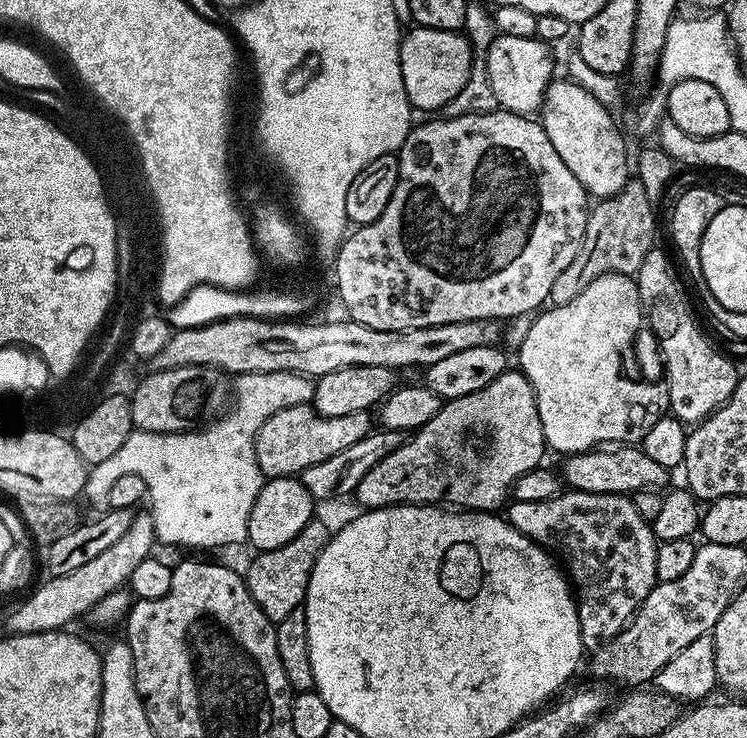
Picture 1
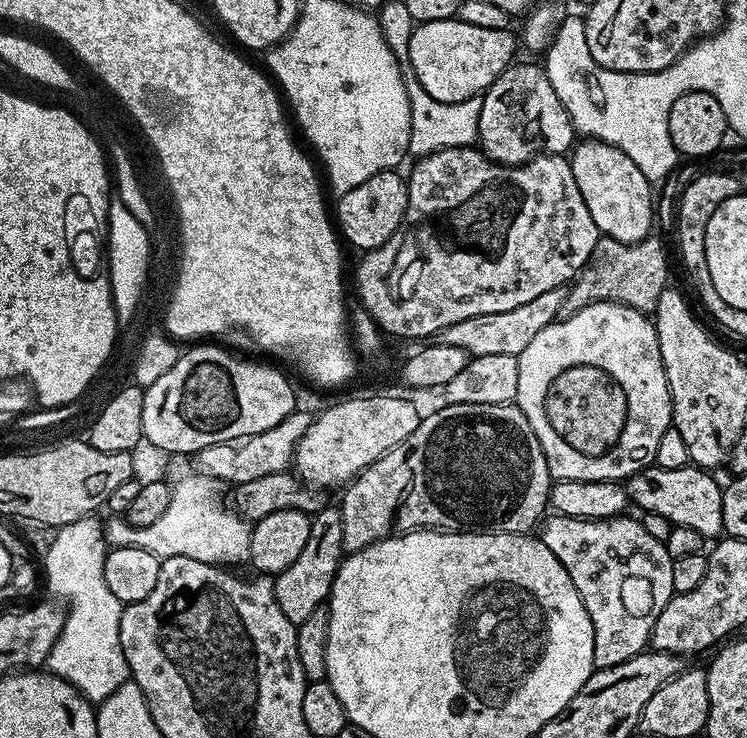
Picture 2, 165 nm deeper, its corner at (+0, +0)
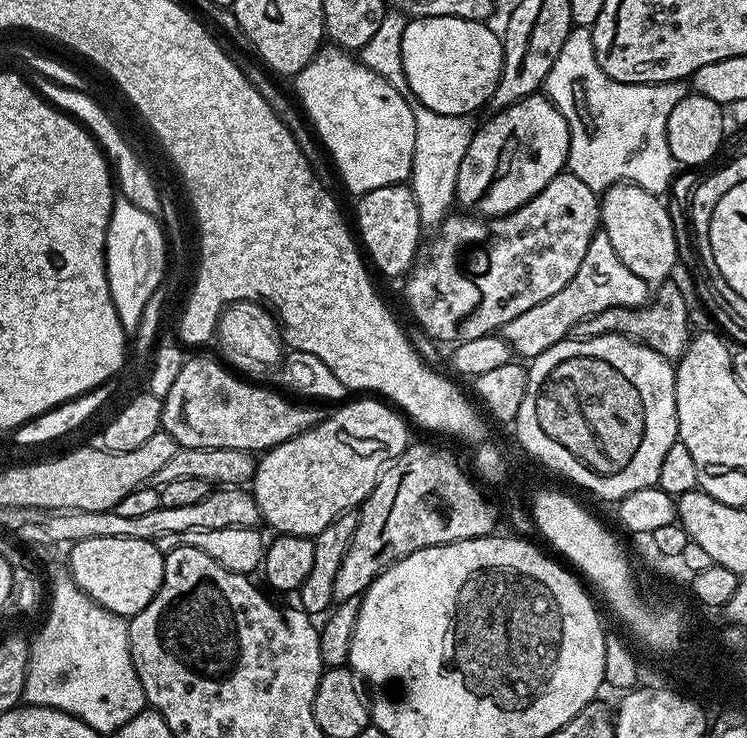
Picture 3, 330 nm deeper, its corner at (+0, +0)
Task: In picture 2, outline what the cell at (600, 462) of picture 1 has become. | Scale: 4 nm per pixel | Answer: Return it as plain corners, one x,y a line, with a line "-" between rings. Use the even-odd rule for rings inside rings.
649,466
628,477
626,487
629,501
640,507
641,513
662,514
674,526
690,526
705,538
716,538
724,532
722,518
722,484
711,471
689,466
666,470

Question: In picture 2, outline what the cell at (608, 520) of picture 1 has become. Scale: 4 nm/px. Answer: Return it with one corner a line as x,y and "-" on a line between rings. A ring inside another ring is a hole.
552,514
543,521
538,538
552,551
554,558
562,562
586,606
586,614
590,614
590,622
594,626
593,669
618,666
645,651
652,639
654,622
658,622
658,614
662,614
666,602
670,602
674,595
673,558
666,550
664,541
652,537
646,526
637,517
635,520
632,514
601,520
579,520

